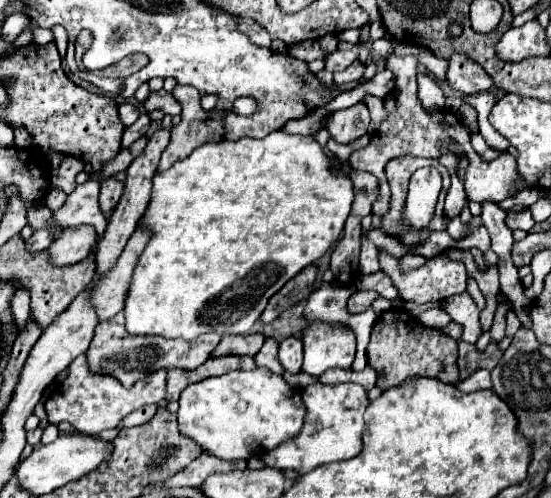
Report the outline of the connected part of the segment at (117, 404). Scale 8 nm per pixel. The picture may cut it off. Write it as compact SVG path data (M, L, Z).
M86 354L78 356L70 368L66 380L60 384L60 396L50 396L44 404L50 424L58 424L62 420L70 422L74 430L82 434L98 434L102 430L114 430L130 412L138 410L144 404L158 404L166 398L166 378L168 370L156 370L146 378L138 380L132 388L124 388L116 378L110 374L92 372L88 366Z

